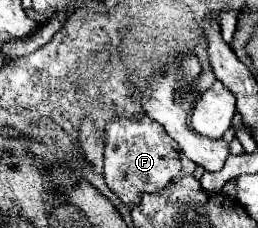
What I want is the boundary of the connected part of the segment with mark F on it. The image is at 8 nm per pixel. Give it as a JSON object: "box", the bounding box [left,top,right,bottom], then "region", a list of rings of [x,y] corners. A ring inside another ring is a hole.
{"box":[104,117,180,207],"region":[[[150,117],[112,119],[106,123],[104,139],[104,179],[112,193],[120,197],[126,207],[138,205],[142,193],[156,193],[180,175],[178,143]]]}

